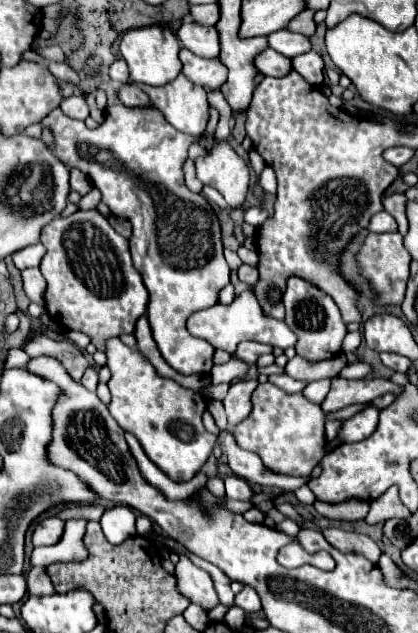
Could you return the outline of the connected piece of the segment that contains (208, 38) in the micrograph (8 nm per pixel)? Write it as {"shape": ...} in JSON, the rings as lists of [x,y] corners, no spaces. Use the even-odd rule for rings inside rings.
{"shape":[[[185,20],[177,30],[177,36],[183,42],[183,46],[195,52],[197,56],[203,56],[203,58],[219,56],[221,48],[219,48],[219,36],[215,26],[203,26],[193,20],[189,22]]]}

